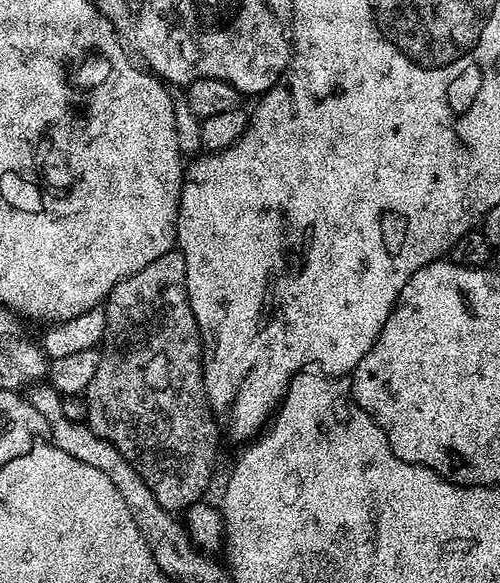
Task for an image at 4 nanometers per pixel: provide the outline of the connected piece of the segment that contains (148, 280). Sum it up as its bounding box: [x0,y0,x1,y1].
[85,250,221,514]

